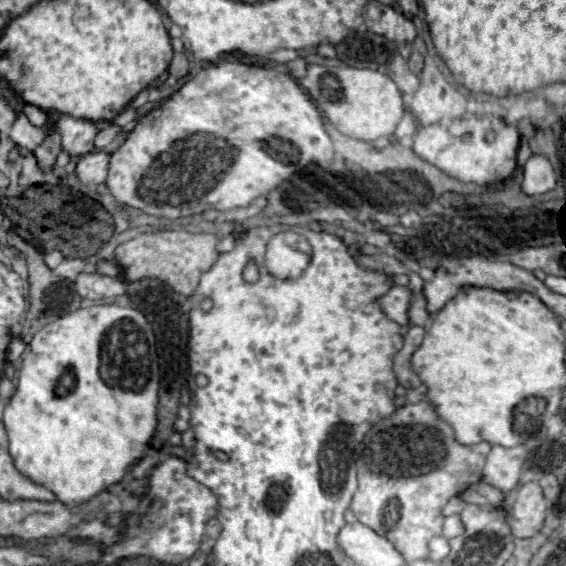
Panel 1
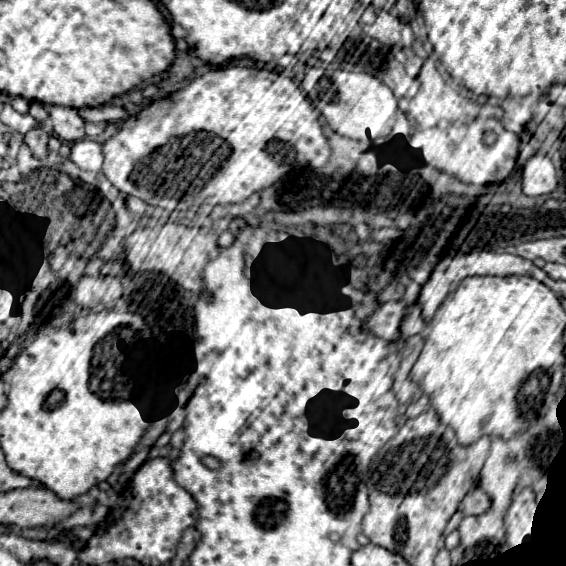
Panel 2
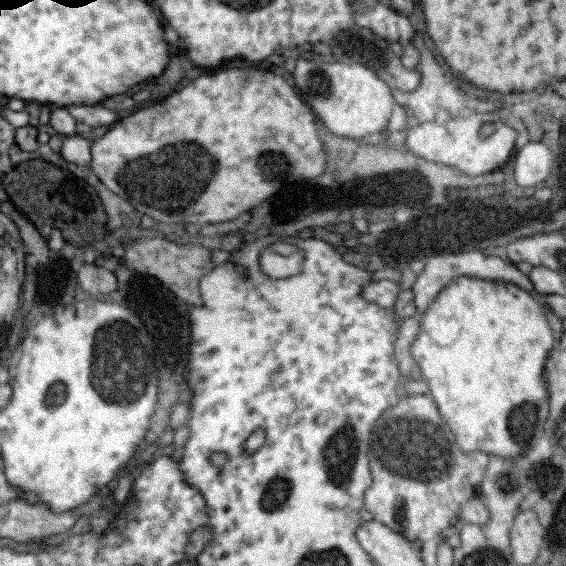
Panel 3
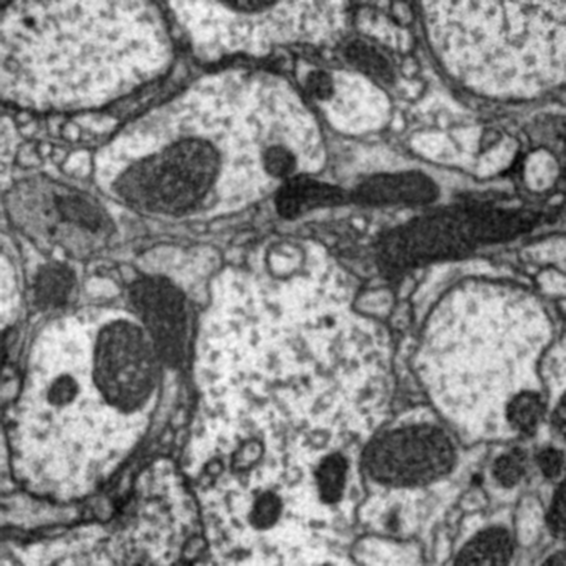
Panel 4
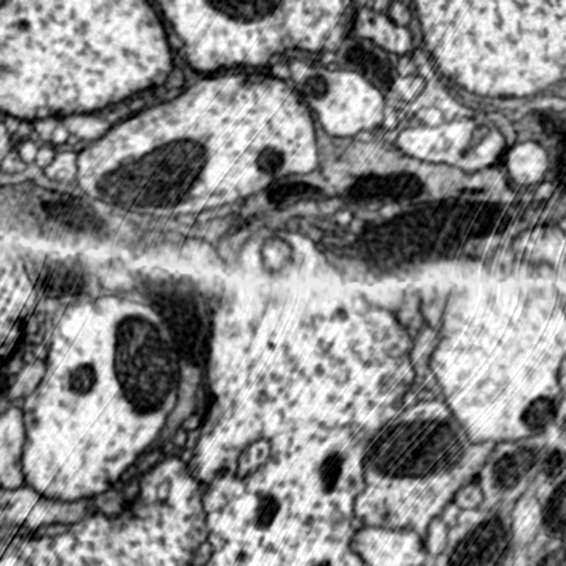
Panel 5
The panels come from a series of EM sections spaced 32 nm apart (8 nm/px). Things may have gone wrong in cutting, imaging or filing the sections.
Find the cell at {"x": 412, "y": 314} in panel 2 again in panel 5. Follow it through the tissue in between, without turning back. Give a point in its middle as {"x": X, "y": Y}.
{"x": 411, "y": 317}

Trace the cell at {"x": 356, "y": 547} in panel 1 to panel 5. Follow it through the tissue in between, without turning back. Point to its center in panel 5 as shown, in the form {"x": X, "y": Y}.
{"x": 386, "y": 551}

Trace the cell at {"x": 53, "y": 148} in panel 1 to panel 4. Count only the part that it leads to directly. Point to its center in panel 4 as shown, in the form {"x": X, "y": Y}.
{"x": 28, "y": 157}

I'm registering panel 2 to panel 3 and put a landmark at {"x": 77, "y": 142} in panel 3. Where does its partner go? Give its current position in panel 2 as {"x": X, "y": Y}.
{"x": 85, "y": 147}

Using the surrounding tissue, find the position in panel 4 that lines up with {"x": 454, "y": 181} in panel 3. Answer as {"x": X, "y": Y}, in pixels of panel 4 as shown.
{"x": 461, "y": 185}

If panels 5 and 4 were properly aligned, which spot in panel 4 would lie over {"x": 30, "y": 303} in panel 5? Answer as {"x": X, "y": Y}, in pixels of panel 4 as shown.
{"x": 13, "y": 315}

